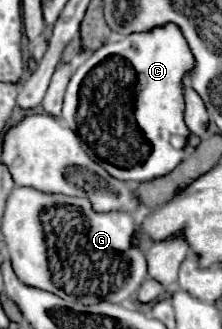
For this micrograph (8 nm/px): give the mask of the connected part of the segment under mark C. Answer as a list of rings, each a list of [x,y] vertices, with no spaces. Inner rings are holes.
[[[167,23],[147,33],[131,33],[117,43],[107,43],[101,49],[93,51],[87,61],[75,71],[67,87],[67,99],[63,107],[77,105],[75,121],[77,135],[89,147],[89,151],[97,157],[99,165],[107,169],[109,175],[123,181],[145,183],[157,177],[171,173],[183,159],[183,151],[171,145],[173,137],[183,135],[187,139],[189,129],[183,121],[185,109],[185,79],[193,71],[195,59],[193,53],[175,23]]]

